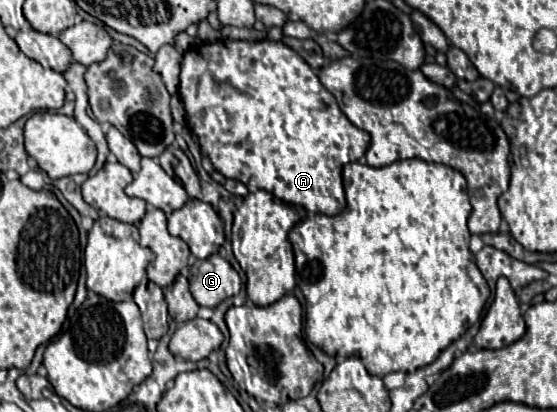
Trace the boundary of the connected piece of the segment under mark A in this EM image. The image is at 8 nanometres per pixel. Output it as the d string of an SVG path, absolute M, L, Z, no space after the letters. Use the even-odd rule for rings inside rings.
M220 39L188 49L182 61L178 93L186 109L186 123L198 137L200 151L226 179L236 179L244 185L254 181L258 189L270 191L278 199L314 213L336 215L344 211L342 167L364 157L370 135L348 121L312 67L282 41Z

